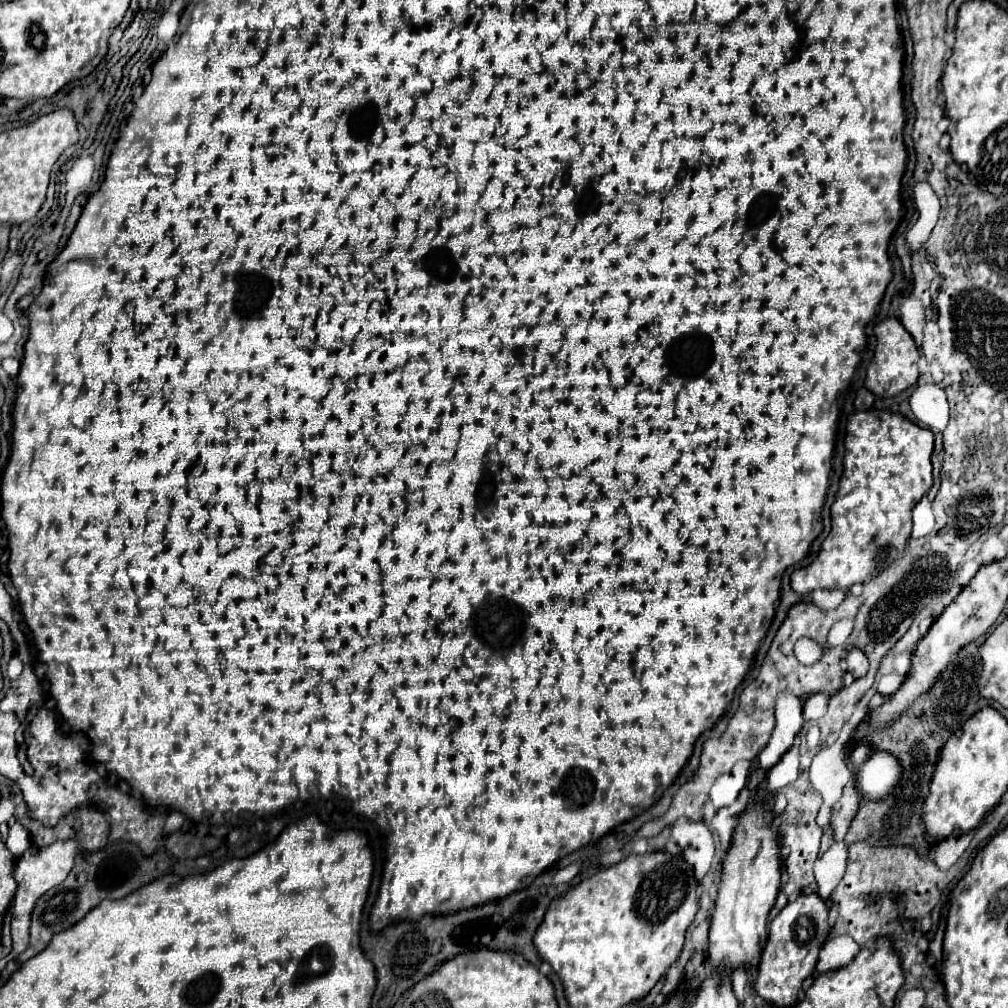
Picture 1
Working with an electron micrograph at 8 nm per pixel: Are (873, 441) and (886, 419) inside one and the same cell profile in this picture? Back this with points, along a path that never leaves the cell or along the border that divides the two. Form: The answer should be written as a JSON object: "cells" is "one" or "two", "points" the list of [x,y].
{"cells":"one","points":[[876,438]]}

